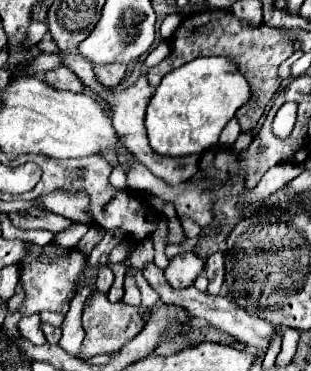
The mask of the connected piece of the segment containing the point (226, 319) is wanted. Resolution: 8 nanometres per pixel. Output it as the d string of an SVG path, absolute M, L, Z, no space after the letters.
M147 264L145 270L143 270L143 276L147 278L147 282L151 284L151 288L161 296L161 300L165 304L175 304L175 306L181 306L185 310L189 310L193 316L199 318L205 318L213 328L219 328L227 334L231 334L233 338L237 338L239 342L251 346L257 354L263 354L267 348L269 348L269 342L271 342L271 332L273 332L273 326L267 324L267 320L259 320L255 316L249 316L246 310L239 308L231 296L207 296L203 292L197 290L193 285L185 289L175 289L167 284L167 280L163 278L163 270L159 270L155 264Z

